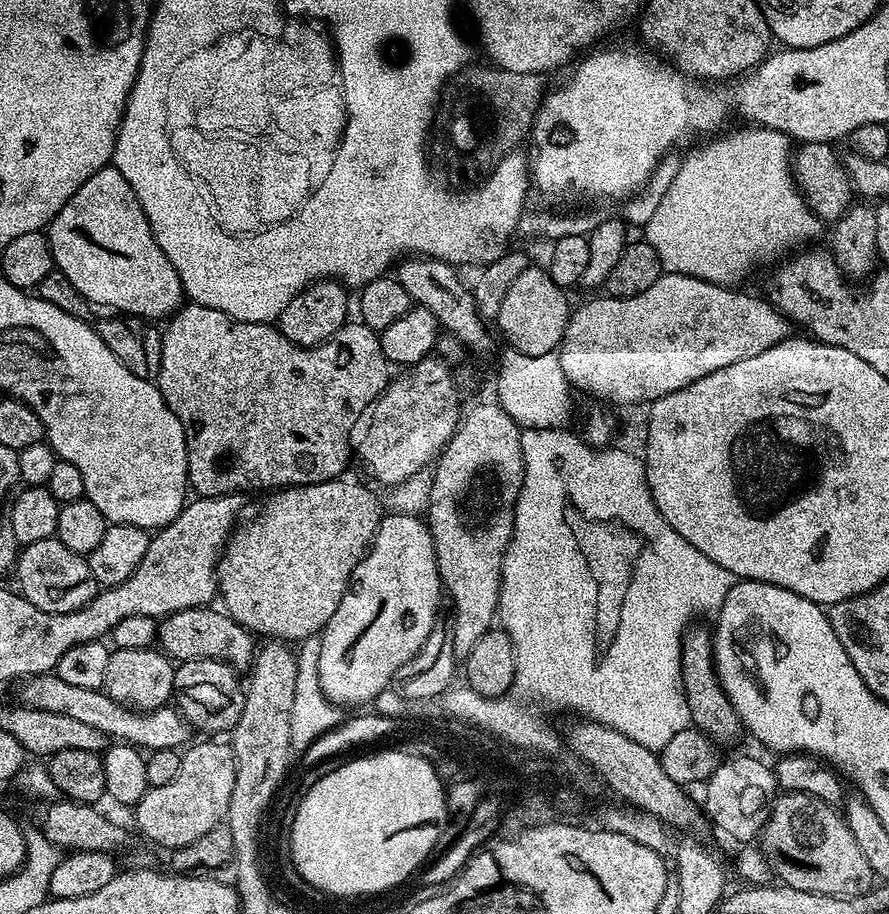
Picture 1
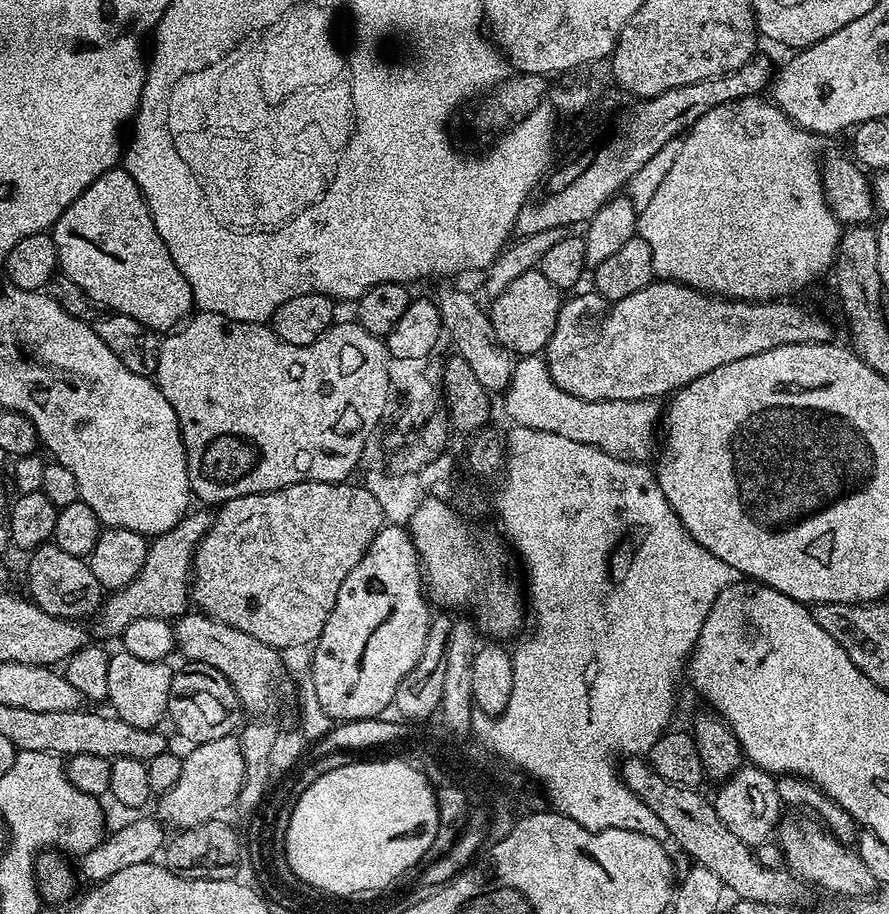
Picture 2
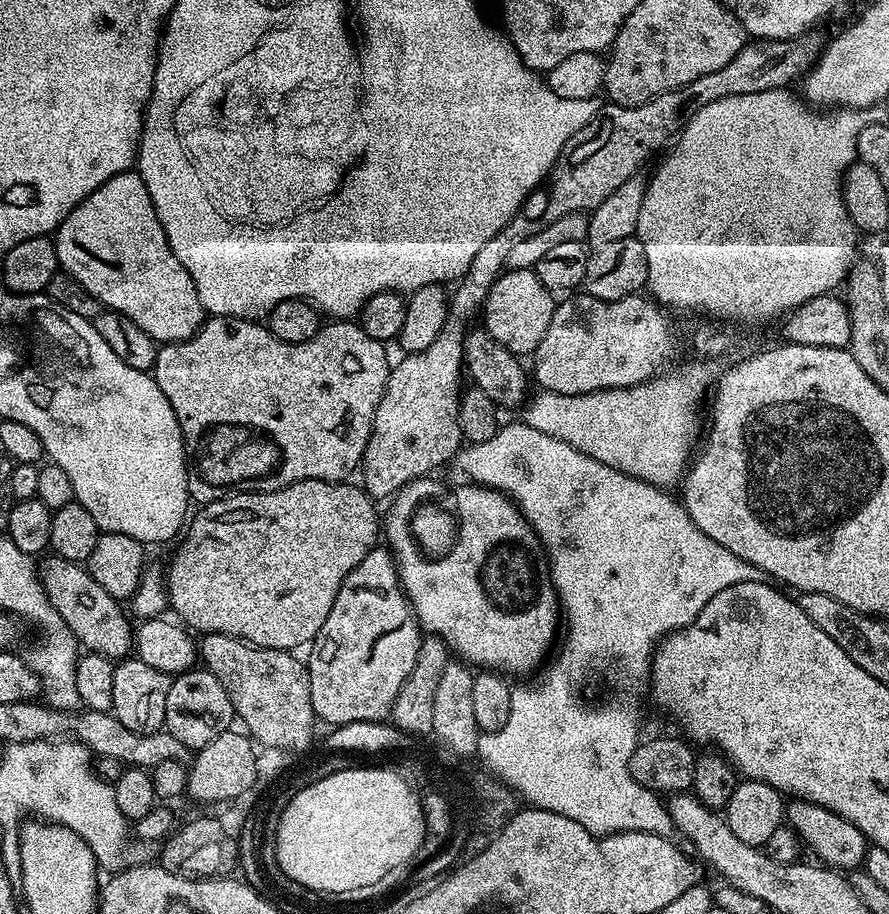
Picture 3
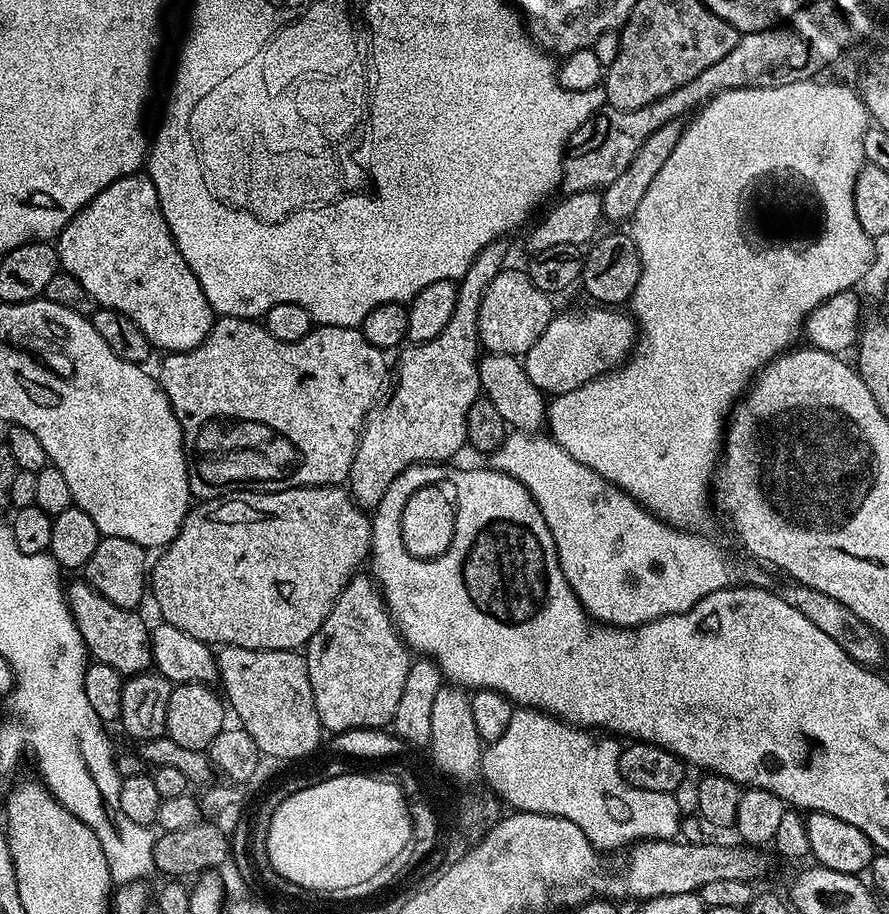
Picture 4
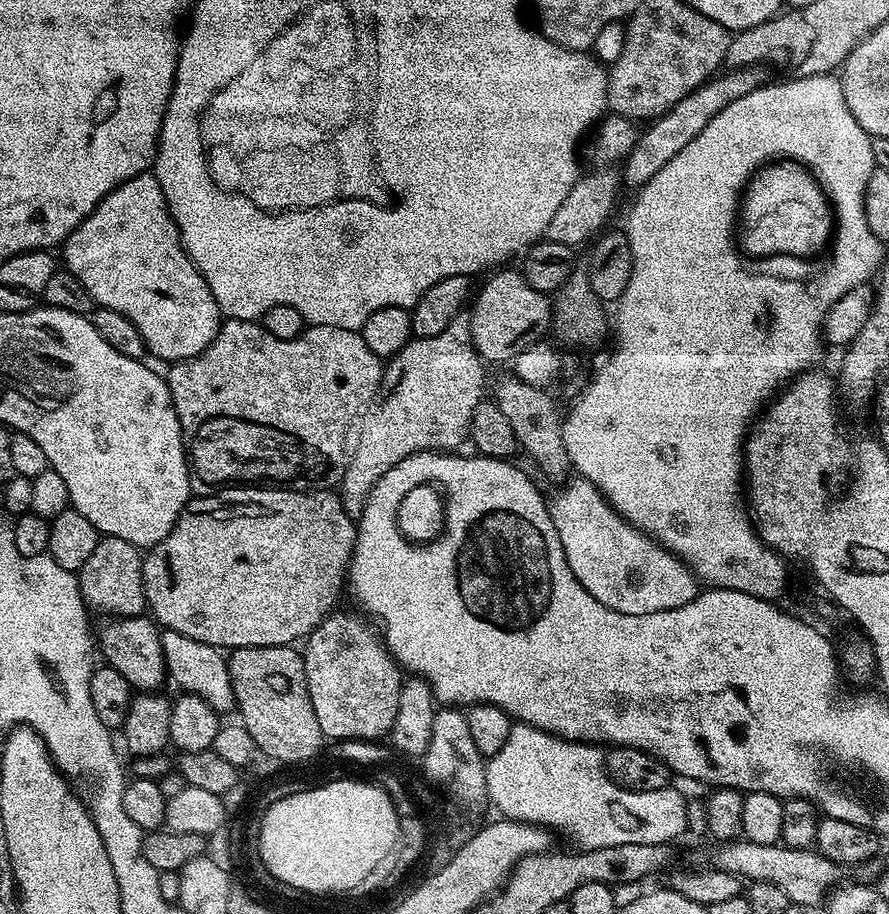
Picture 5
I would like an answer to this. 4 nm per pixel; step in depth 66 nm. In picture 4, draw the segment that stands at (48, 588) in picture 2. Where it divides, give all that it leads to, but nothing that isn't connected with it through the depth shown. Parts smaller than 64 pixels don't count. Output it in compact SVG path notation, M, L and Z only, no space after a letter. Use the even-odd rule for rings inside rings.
M77 578L66 588L68 609L78 626L78 634L82 634L84 644L88 647L88 655L95 663L114 666L121 676L139 676L149 671L152 662L152 634L150 624L147 624L139 615L139 611L114 606L100 592L95 592L87 580Z

